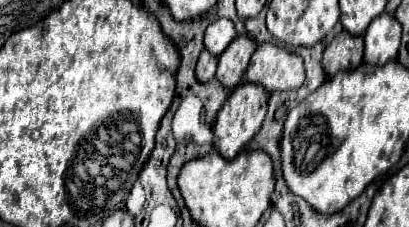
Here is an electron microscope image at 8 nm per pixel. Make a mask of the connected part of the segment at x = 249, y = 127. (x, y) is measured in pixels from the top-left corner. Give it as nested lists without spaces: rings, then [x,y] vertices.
[[[241,82],[231,92],[231,96],[225,100],[225,104],[221,106],[217,120],[213,124],[215,148],[223,158],[227,158],[227,160],[235,158],[235,154],[239,154],[243,150],[243,146],[259,132],[259,126],[267,114],[267,98],[269,98],[269,94],[265,92],[263,86],[251,84],[251,82]]]

